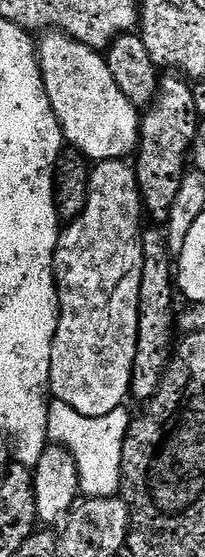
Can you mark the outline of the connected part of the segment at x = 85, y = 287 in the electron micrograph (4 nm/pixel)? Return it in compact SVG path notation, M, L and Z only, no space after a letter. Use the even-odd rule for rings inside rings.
M126 159L100 160L91 168L91 184L87 188L87 205L76 220L70 221L59 233L59 245L55 251L55 286L59 289L59 321L57 334L51 347L51 383L49 392L54 399L65 402L77 414L86 416L104 416L109 410L124 407L131 390L131 371L137 354L137 334L139 333L139 295L141 294L141 270L143 269L143 241L139 215L144 215L145 209L139 194L139 183L135 177L134 167Z

